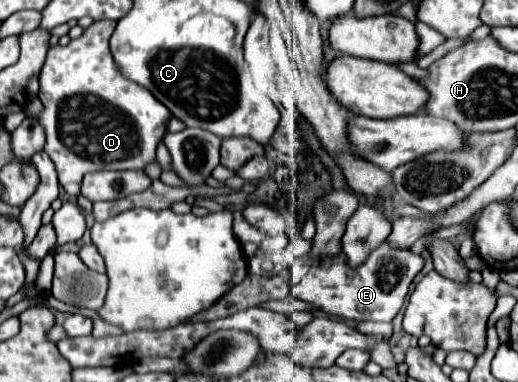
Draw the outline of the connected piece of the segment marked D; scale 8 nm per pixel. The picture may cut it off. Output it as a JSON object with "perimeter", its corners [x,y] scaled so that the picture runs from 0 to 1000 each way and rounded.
{"perimeter":[[[195,52],[195,58],[180,58],[149,105],[137,105],[129,120],[102,120],[95,126],[91,136],[91,157],[87,157],[87,173],[79,183],[79,199],[75,199],[75,262],[83,272],[83,288],[79,298],[71,304],[71,319],[83,330],[87,340],[87,398],[95,403],[95,414],[102,419],[106,440],[110,440],[110,455],[114,455],[114,482],[122,487],[122,497],[137,513],[149,513],[153,497],[156,497],[156,471],[168,450],[183,450],[183,445],[276,445],[280,429],[288,429],[292,419],[299,419],[299,387],[303,377],[311,372],[315,351],[319,351],[319,325],[322,314],[330,309],[326,304],[326,288],[303,267],[303,257],[292,251],[292,241],[284,230],[272,230],[268,220],[257,220],[253,209],[241,209],[230,188],[226,188],[226,173],[218,168],[218,147],[214,147],[214,131],[210,131],[210,99],[222,79],[222,52]]]}

